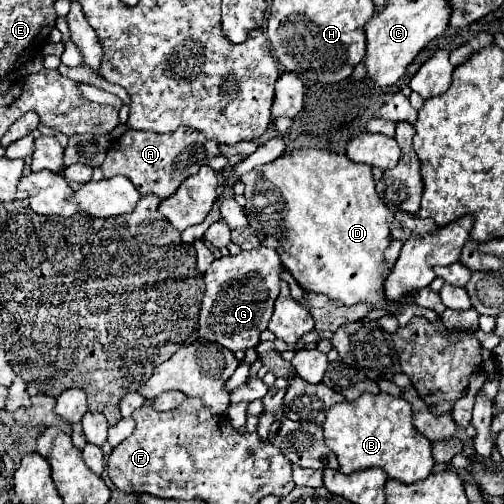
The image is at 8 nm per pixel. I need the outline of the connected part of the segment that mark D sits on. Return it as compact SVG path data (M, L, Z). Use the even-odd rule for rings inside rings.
M305 149L281 155L279 159L245 173L241 181L245 183L245 215L249 219L249 227L259 237L261 245L279 253L283 267L295 277L303 291L327 295L343 305L365 303L371 305L371 309L385 309L387 317L397 313L399 305L391 305L391 301L383 297L383 279L389 273L385 251L393 241L393 213L383 205L375 191L369 165L353 163L345 155L325 149Z

